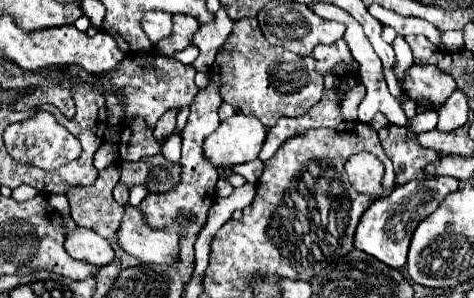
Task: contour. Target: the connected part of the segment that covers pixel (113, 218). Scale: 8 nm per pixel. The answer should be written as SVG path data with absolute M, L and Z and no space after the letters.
M109 164L99 172L99 178L91 186L79 186L67 194L71 204L71 218L77 226L97 230L107 240L113 240L125 214L125 206L113 198L113 188L119 182L119 164Z

